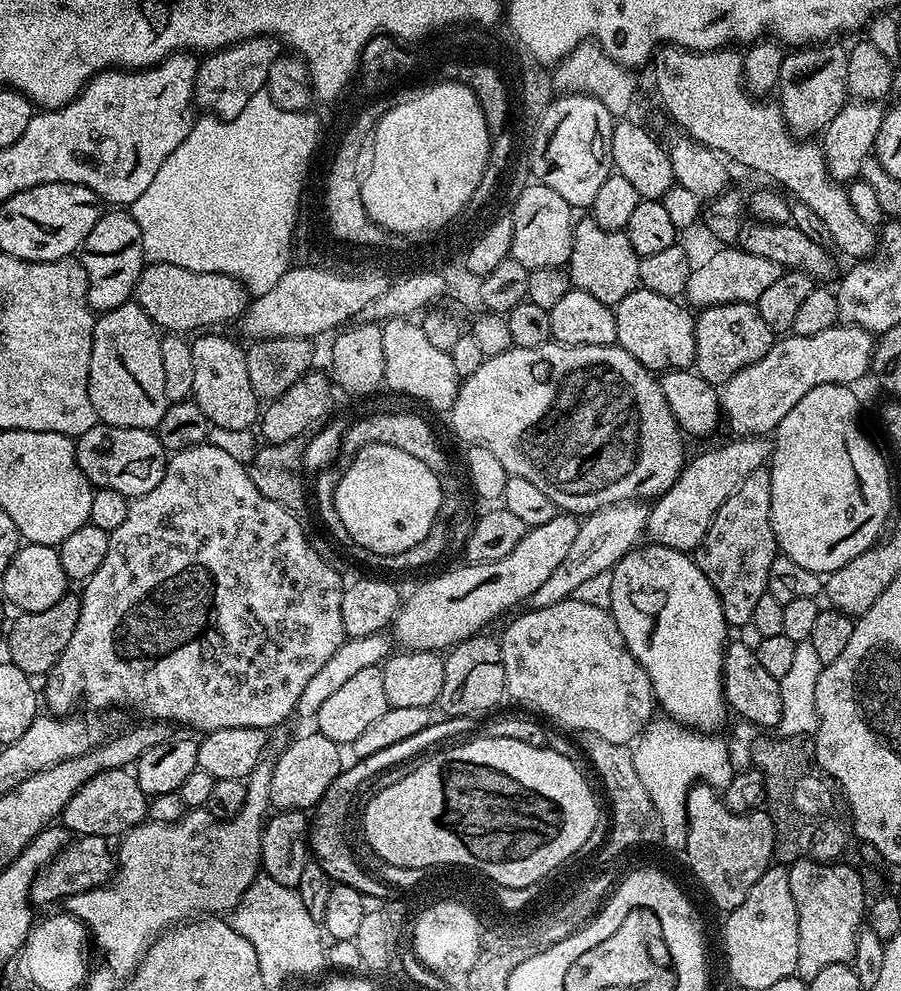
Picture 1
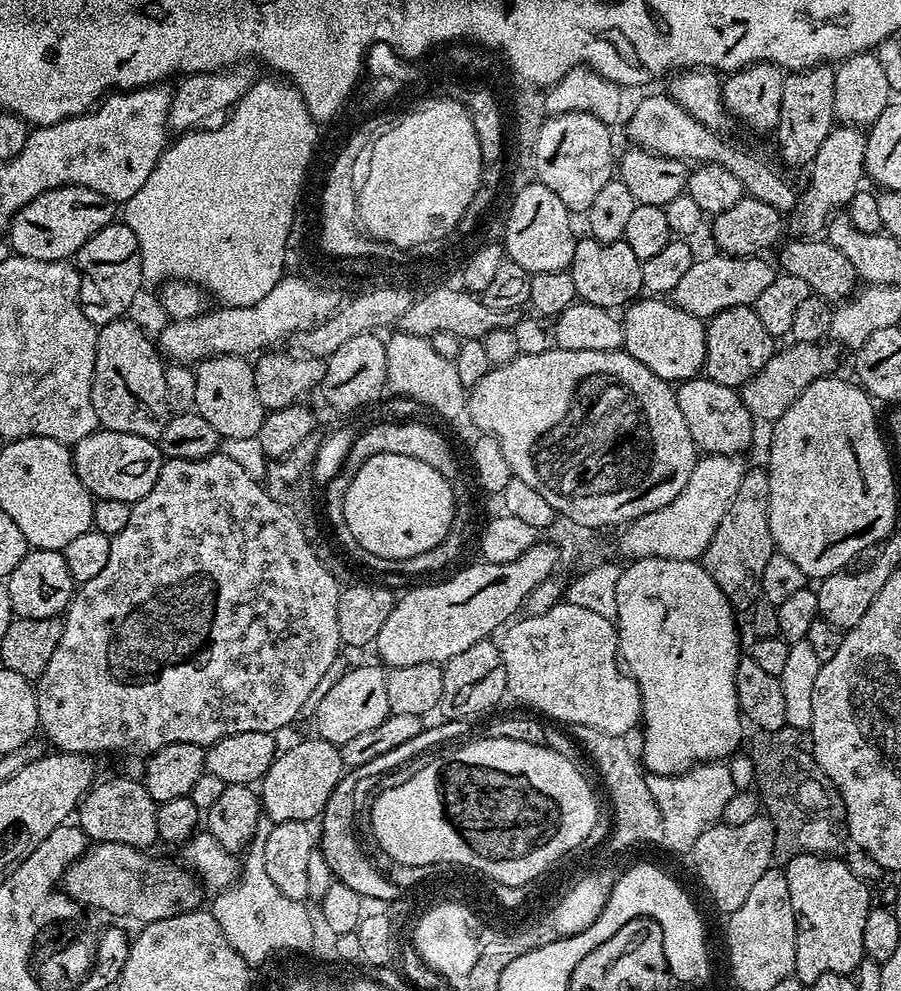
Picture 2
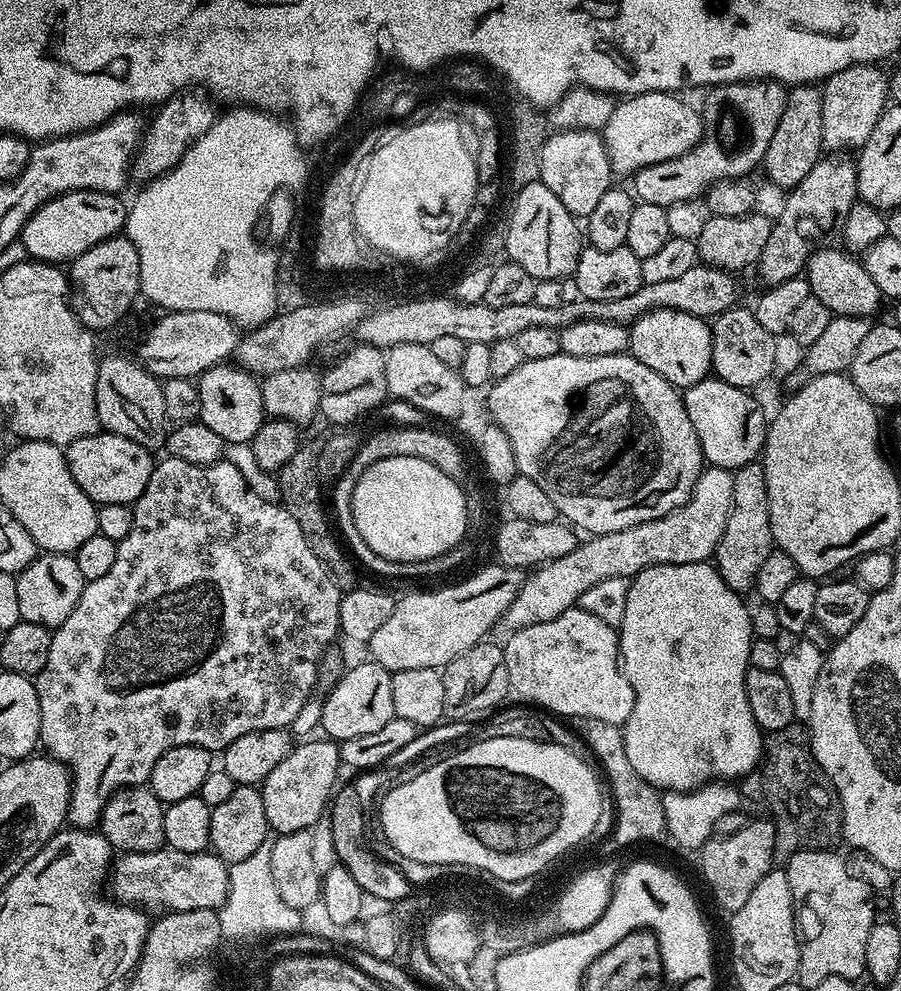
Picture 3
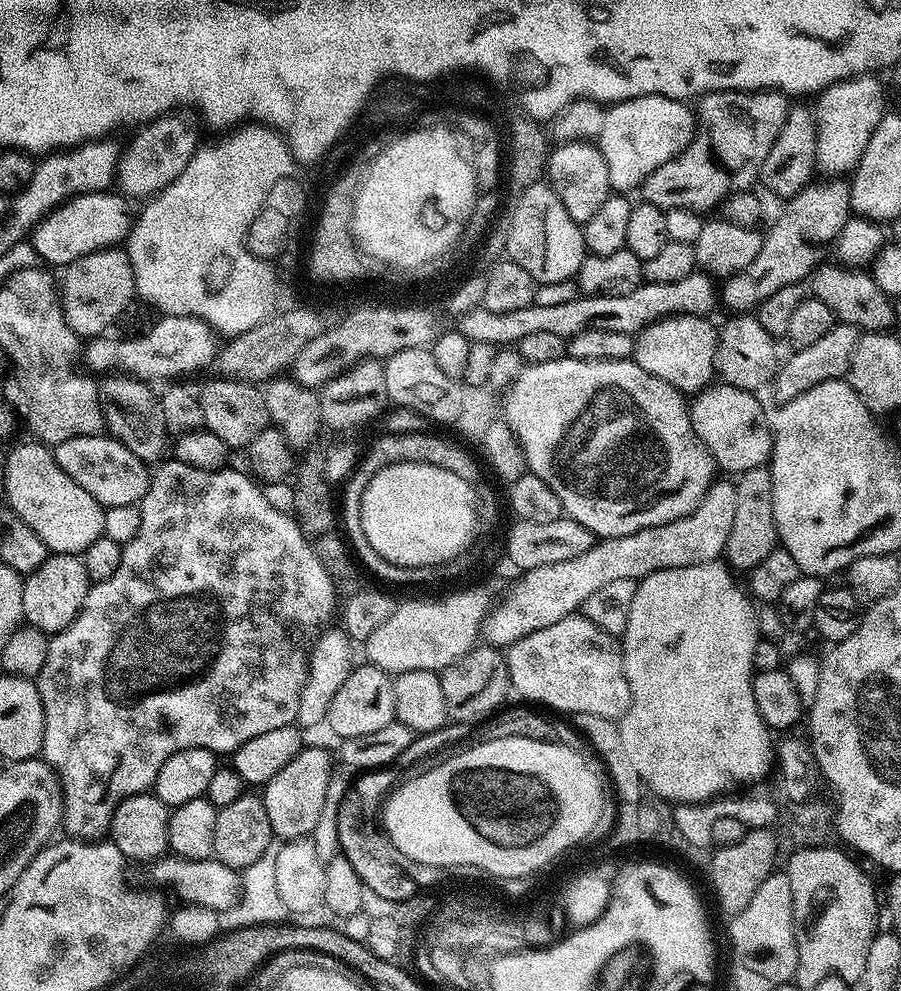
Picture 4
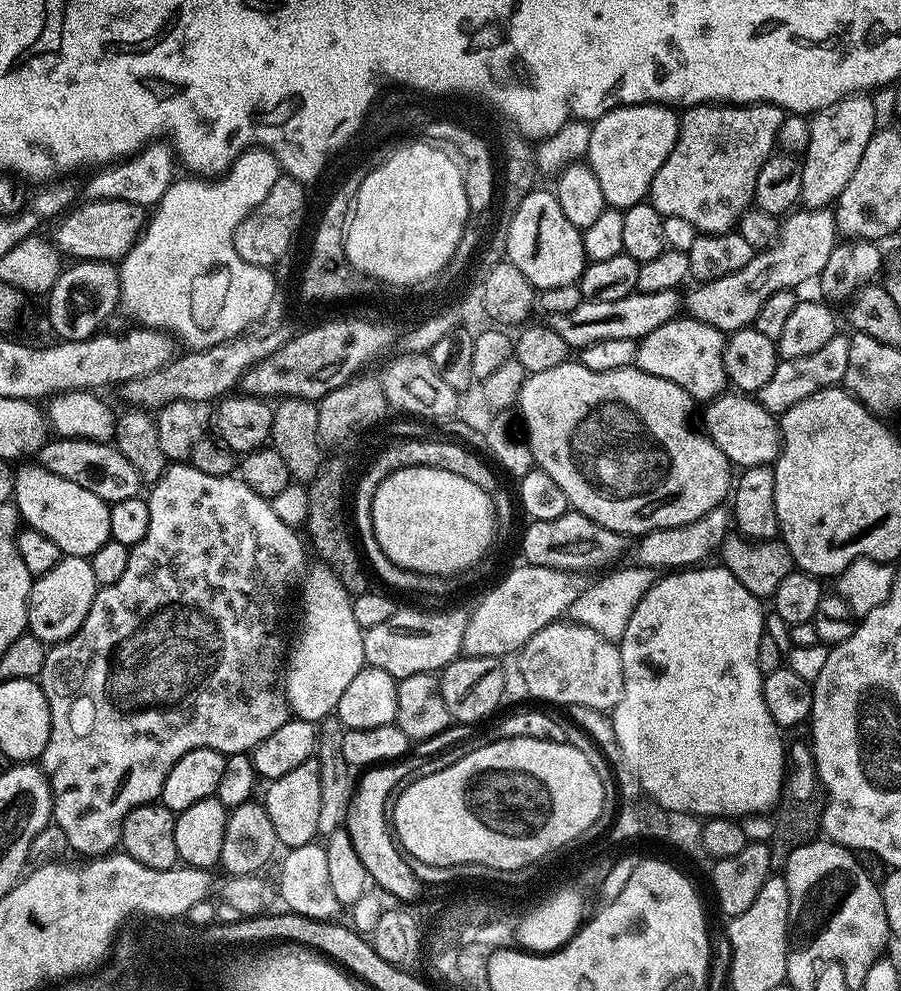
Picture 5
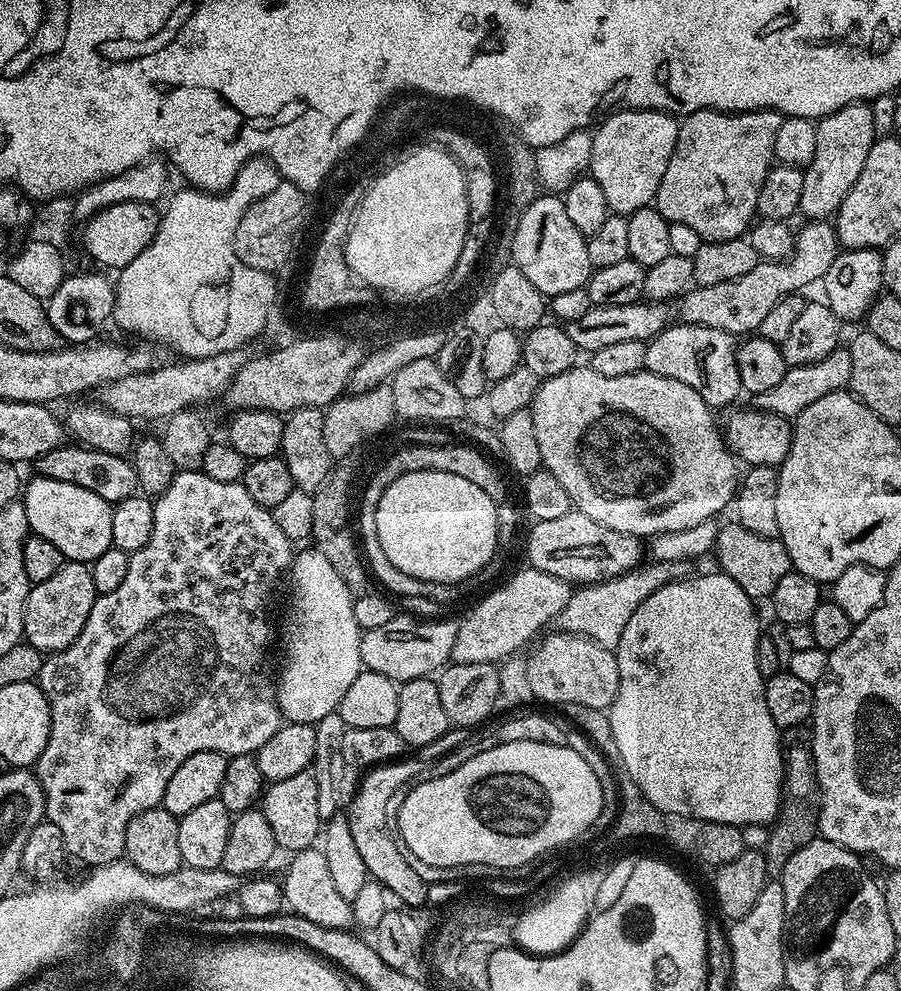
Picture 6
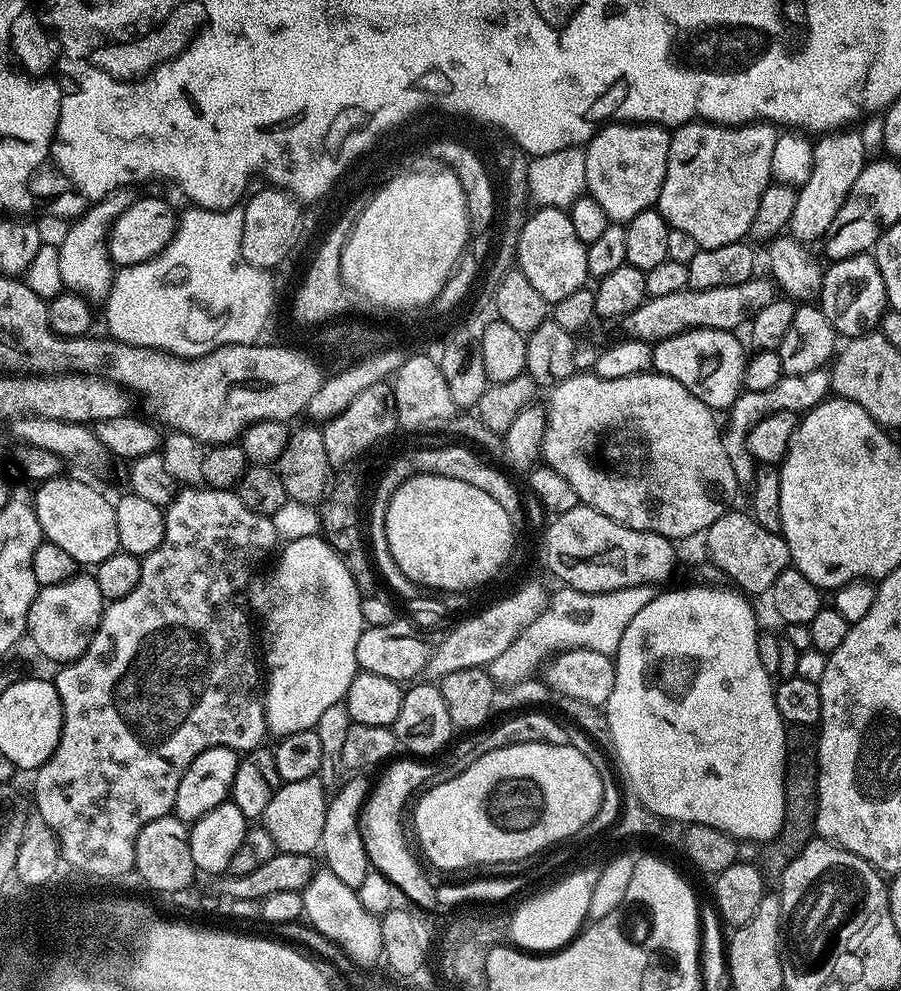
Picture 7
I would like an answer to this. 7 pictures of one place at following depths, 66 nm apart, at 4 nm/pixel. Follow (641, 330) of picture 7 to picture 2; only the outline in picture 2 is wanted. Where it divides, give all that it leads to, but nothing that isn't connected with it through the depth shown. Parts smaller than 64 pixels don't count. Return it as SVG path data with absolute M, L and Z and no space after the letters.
M836 126L831 134L818 146L818 154L814 154L812 163L807 169L808 189L799 193L796 208L787 217L786 224L791 235L796 238L816 238L827 229L834 209L847 209L848 203L856 192L861 191L865 183L866 173L864 159L866 158L866 136L856 126Z

